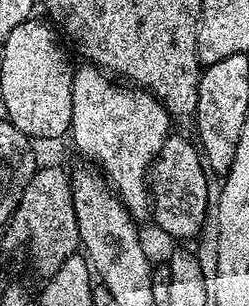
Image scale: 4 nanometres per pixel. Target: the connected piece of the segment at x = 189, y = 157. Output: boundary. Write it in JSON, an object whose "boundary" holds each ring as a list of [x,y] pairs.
{"boundary":[[[177,135],[167,137],[152,166],[152,218],[164,232],[174,237],[197,238],[206,222],[211,178],[199,146],[191,141]]]}

